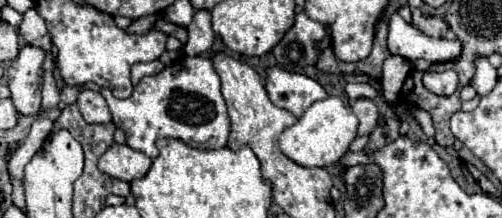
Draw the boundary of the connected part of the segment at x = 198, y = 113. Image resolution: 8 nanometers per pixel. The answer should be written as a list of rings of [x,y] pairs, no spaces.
[[[186,56],[174,64],[168,64],[162,72],[144,76],[126,100],[114,98],[108,88],[100,88],[100,94],[110,106],[112,122],[116,128],[124,130],[126,144],[148,158],[156,158],[158,138],[176,138],[200,150],[224,148],[228,142],[230,118],[220,92],[220,78],[210,58]]]

